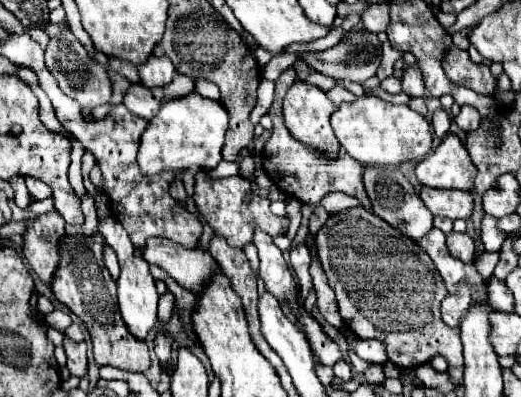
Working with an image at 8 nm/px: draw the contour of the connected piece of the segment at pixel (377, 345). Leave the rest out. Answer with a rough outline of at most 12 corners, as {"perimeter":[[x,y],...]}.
{"perimeter":[[354,339],[352,351],[370,363],[388,361],[384,343]]}

